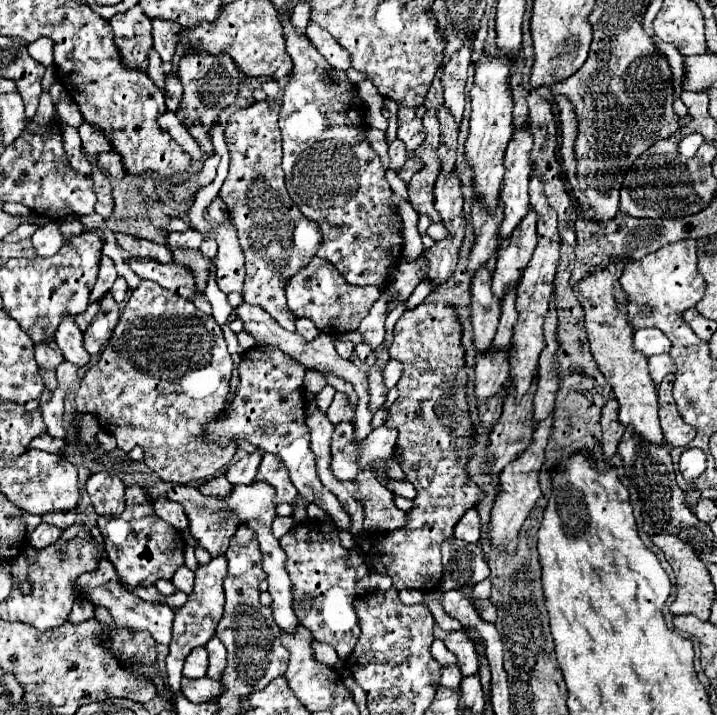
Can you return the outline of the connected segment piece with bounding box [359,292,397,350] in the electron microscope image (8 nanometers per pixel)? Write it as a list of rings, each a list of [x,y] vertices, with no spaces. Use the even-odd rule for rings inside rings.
[[[397,292],[393,294],[381,294],[381,298],[373,304],[367,320],[361,322],[359,332],[365,338],[365,344],[369,344],[373,350],[385,340],[385,318],[387,318],[387,304],[397,298]]]

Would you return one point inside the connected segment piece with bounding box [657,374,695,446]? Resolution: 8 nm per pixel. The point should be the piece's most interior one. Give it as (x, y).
(677, 433)

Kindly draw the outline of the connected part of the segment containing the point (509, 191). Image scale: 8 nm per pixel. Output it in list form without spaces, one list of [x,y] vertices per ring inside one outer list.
[[[523,124],[505,154],[505,176],[503,176],[503,186],[501,186],[501,194],[499,194],[499,202],[505,204],[505,218],[501,222],[501,230],[499,230],[499,238],[507,238],[511,234],[511,230],[523,220],[523,216],[529,212],[529,176],[531,176],[531,148],[533,148],[533,134],[529,132],[529,124]]]

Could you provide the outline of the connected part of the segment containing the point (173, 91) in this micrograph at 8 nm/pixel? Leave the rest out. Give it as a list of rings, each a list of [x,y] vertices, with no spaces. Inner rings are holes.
[[[167,76],[165,80],[165,102],[167,102],[167,110],[177,112],[179,104],[181,104],[181,96],[183,96],[183,86],[177,78]]]

